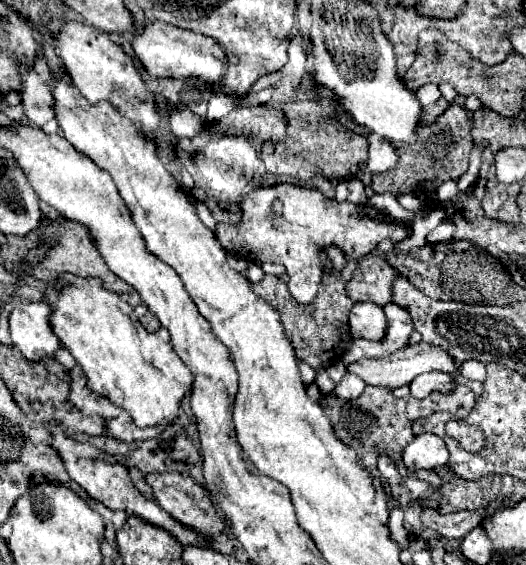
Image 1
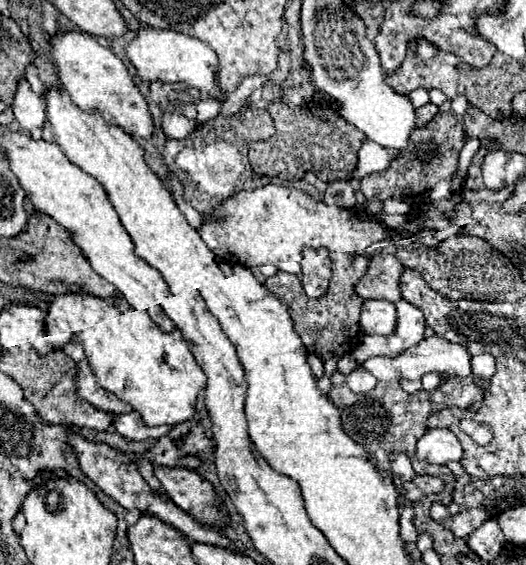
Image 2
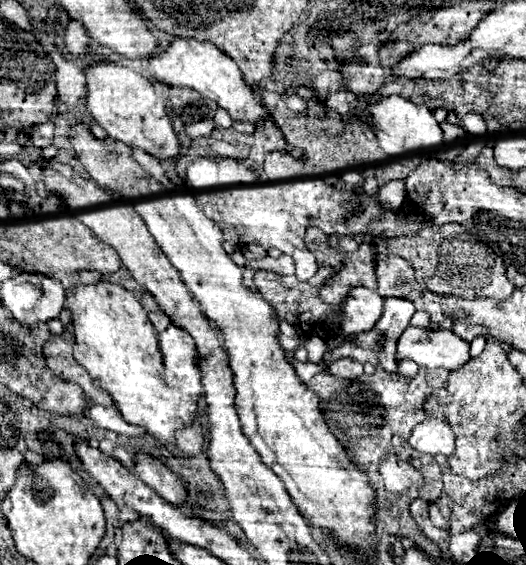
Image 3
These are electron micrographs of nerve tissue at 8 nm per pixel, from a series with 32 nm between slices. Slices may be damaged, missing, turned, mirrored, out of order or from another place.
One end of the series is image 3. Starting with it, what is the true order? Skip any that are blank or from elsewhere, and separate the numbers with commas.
3, 2, 1

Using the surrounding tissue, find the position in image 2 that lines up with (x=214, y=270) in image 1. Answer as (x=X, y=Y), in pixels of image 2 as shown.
(x=202, y=274)

